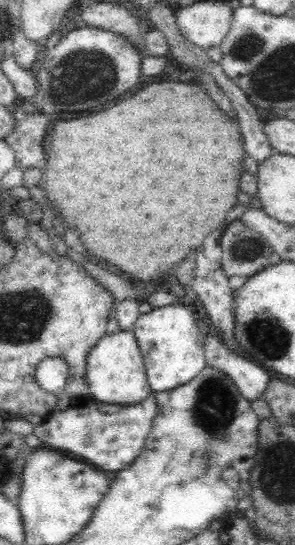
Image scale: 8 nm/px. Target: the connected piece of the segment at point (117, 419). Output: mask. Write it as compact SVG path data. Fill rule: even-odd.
M154 392L148 395L146 400L133 405L118 405L98 403L89 397L78 398L77 404L72 404L66 414L52 411L50 418L44 418L40 427L34 427L33 434L40 440L43 448L56 450L62 454L80 458L88 464L94 464L94 468L106 470L106 472L119 472L126 469L136 458L142 454L148 433L151 431L153 420L156 418L156 395Z

